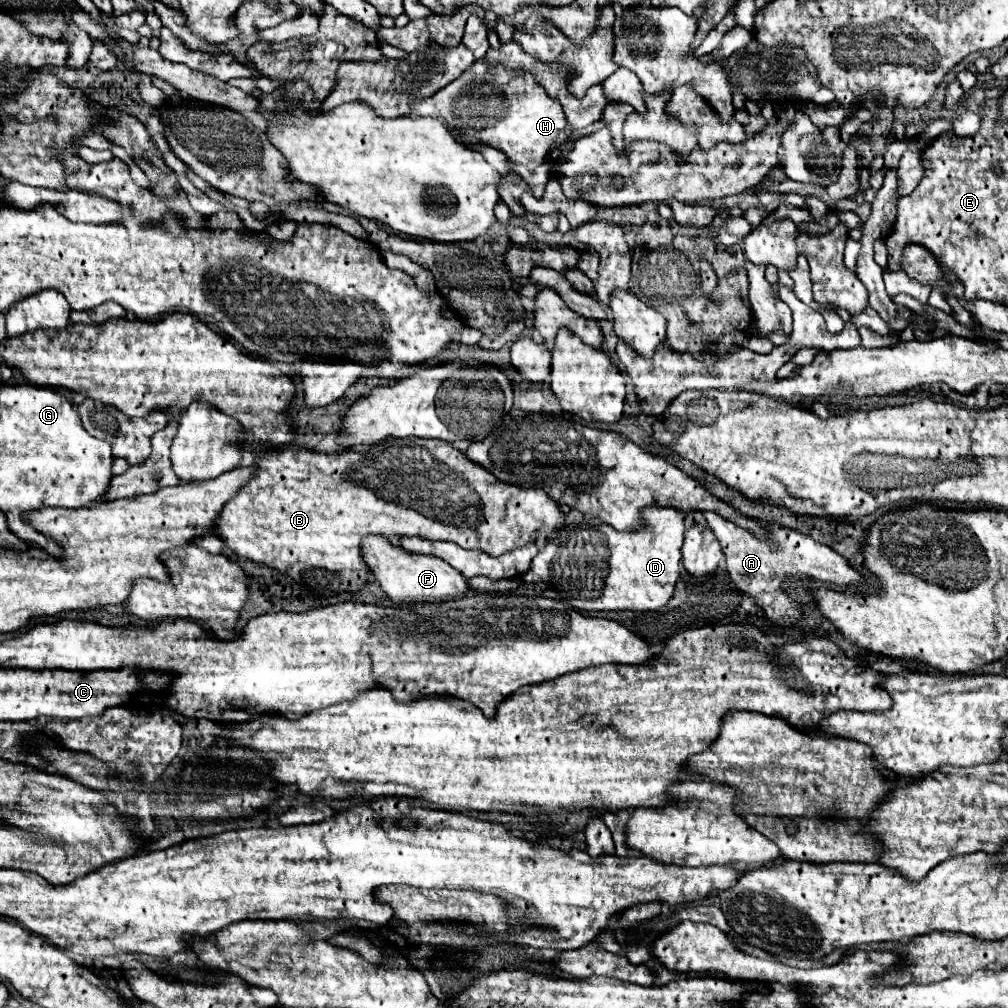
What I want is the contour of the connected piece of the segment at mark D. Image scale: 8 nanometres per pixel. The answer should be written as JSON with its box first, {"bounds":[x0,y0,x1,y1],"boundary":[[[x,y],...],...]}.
{"bounds":[522,507,684,611],"boundary":[[[646,507],[644,509],[646,525],[642,531],[616,531],[608,527],[608,523],[600,523],[598,519],[590,523],[570,523],[560,527],[556,535],[548,537],[544,549],[532,559],[530,569],[522,575],[526,583],[550,583],[550,587],[558,593],[558,599],[568,607],[578,611],[652,611],[660,609],[668,603],[674,591],[674,583],[680,575],[680,559],[682,559],[682,543],[684,543],[684,515],[674,507]]]}

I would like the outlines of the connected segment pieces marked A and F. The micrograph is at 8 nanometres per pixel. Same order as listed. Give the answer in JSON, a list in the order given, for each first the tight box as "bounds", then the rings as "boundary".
[{"bounds":[704,513,864,625],"boundary":[[[704,513],[704,517],[724,547],[722,551],[726,555],[726,565],[728,565],[732,581],[736,583],[738,589],[746,591],[752,599],[756,599],[758,607],[762,607],[766,617],[774,623],[792,625],[792,619],[800,617],[800,603],[796,603],[792,597],[788,597],[782,591],[784,581],[790,581],[798,575],[810,575],[816,581],[832,583],[838,587],[846,587],[846,585],[864,581],[862,575],[850,567],[846,557],[838,555],[828,545],[814,541],[806,533],[800,533],[800,531],[794,531],[794,529],[788,529],[788,527],[782,527],[776,523],[764,525],[766,539],[770,539],[770,545],[768,545],[768,541],[762,541],[760,537],[752,535],[748,529],[736,527],[732,521],[728,521],[716,513]]]},{"bounds":[360,535,468,605],"boundary":[[[368,535],[360,551],[364,551],[364,559],[368,567],[372,567],[372,575],[378,579],[384,593],[398,605],[416,601],[446,601],[468,593],[466,577],[450,567],[446,561],[424,553],[404,551],[400,545],[390,543],[382,535]]]}]

